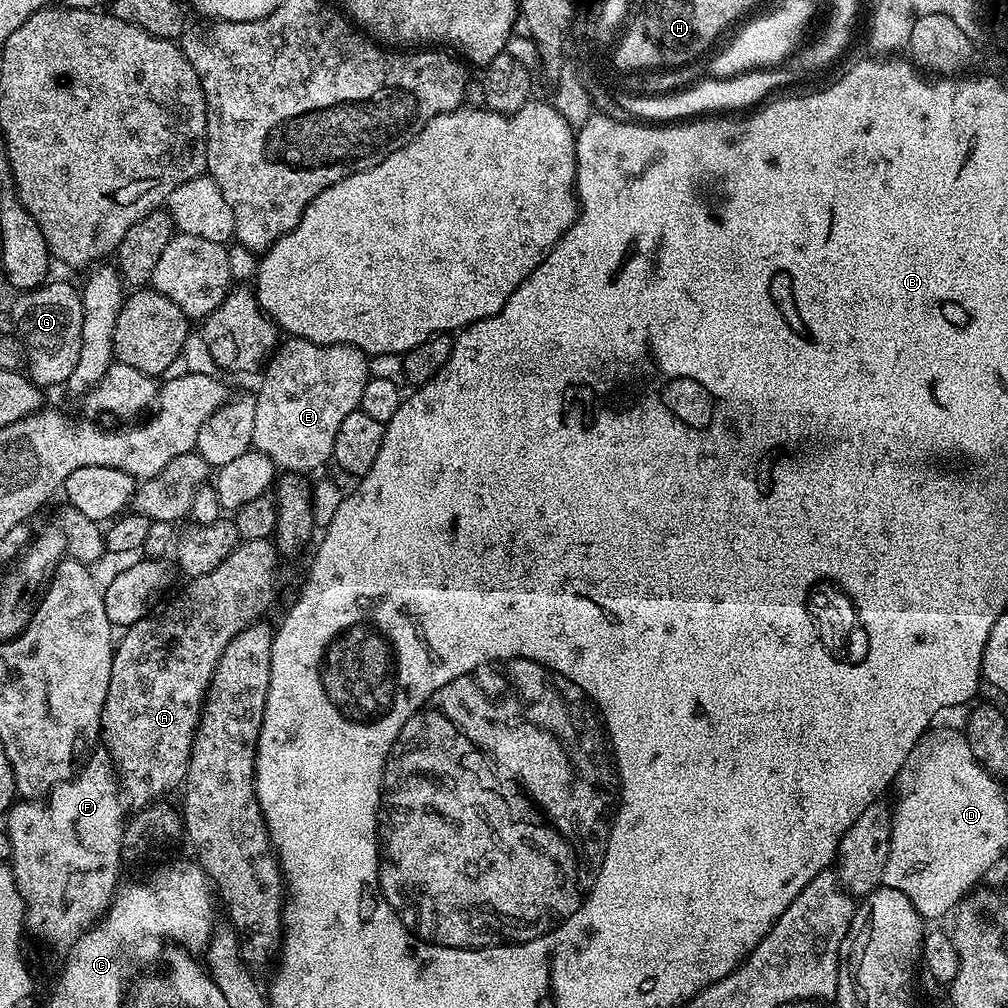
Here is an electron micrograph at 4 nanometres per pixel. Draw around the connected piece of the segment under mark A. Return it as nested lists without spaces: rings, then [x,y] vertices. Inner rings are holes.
[[[271,539],[245,540],[236,545],[222,566],[214,566],[210,574],[195,577],[189,583],[192,585],[173,604],[165,603],[155,614],[149,614],[137,624],[129,624],[123,629],[124,637],[121,640],[119,637],[112,653],[110,686],[102,706],[100,727],[123,795],[131,807],[133,804],[133,809],[143,810],[150,802],[167,797],[164,796],[167,792],[175,788],[177,791],[183,785],[192,753],[192,740],[200,725],[204,697],[208,694],[214,670],[228,643],[243,628],[267,617],[264,615],[276,596],[276,560],[278,549]]]

